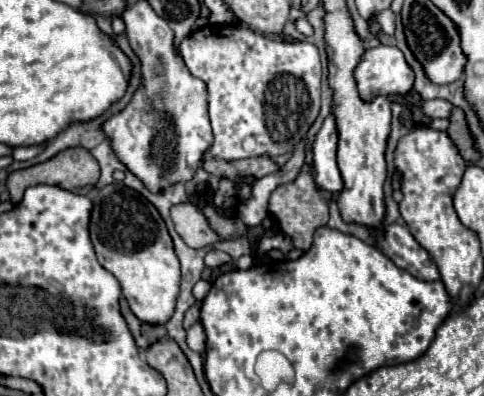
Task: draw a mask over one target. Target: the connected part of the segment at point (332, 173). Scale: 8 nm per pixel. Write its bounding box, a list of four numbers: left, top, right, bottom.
[313,115,343,197]

